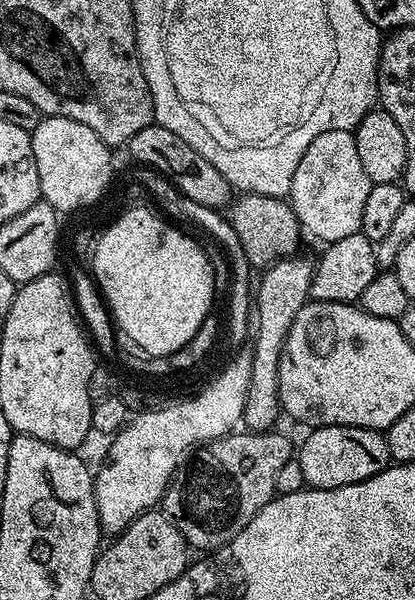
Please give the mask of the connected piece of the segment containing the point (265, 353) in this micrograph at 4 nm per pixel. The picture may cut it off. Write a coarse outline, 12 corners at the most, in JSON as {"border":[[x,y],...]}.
{"border":[[280,258],[255,286],[253,363],[241,426],[282,417],[277,363],[310,301],[314,263]]}

